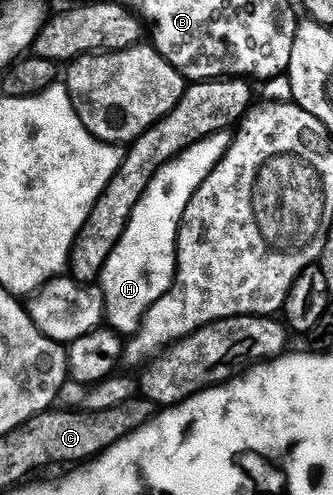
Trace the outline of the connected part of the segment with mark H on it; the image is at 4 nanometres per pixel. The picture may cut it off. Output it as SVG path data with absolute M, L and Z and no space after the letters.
M222 130L190 145L157 172L138 201L129 217L124 238L114 246L98 280L99 291L104 295L107 326L117 335L135 335L150 305L154 305L167 293L170 286L169 260L167 263L166 260L160 259L151 267L148 264L148 247L154 246L155 243L175 244L180 222L186 213L186 205L190 205L196 190L220 164L220 158L228 152L229 142L229 132Z

